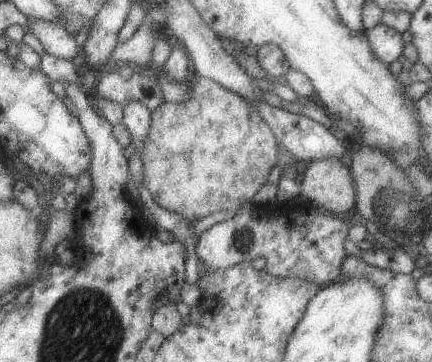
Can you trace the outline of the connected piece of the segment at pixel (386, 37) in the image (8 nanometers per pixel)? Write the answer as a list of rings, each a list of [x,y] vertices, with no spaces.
[[[380,24],[367,30],[366,33],[369,37],[369,43],[371,43],[371,49],[379,57],[379,61],[389,65],[404,55],[406,45],[403,41],[403,35],[401,35],[402,31]]]

